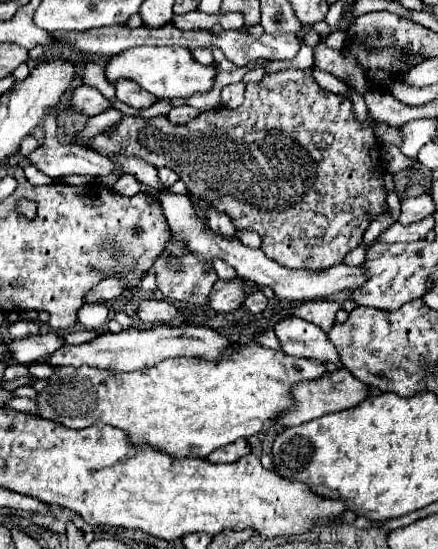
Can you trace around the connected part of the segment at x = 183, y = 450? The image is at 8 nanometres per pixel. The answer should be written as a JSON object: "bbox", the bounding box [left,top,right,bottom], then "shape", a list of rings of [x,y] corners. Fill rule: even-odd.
{"bbox":[36,346,324,458],"shape":[[[236,346],[230,356],[216,362],[198,358],[170,358],[156,366],[136,370],[136,372],[114,372],[106,368],[52,368],[52,376],[46,380],[46,388],[38,392],[36,416],[54,420],[66,428],[86,428],[92,424],[110,424],[126,432],[134,446],[150,446],[172,458],[198,456],[206,458],[216,448],[222,448],[238,438],[248,438],[262,430],[262,422],[276,418],[280,412],[292,406],[290,386],[300,380],[320,378],[324,374],[324,364],[318,360],[294,358],[262,346]]]}

